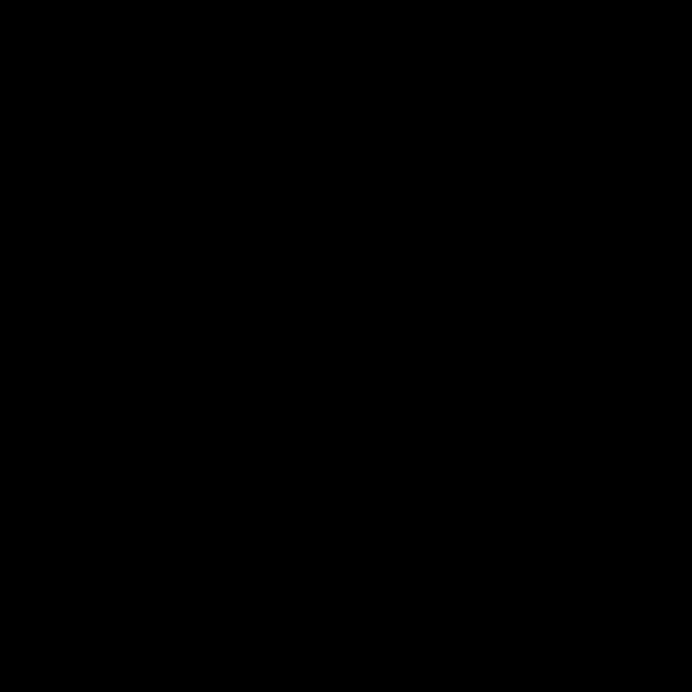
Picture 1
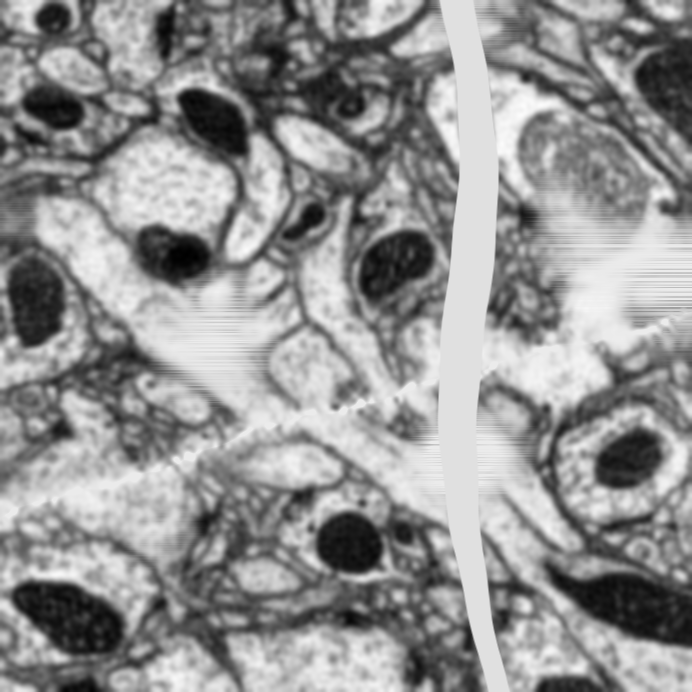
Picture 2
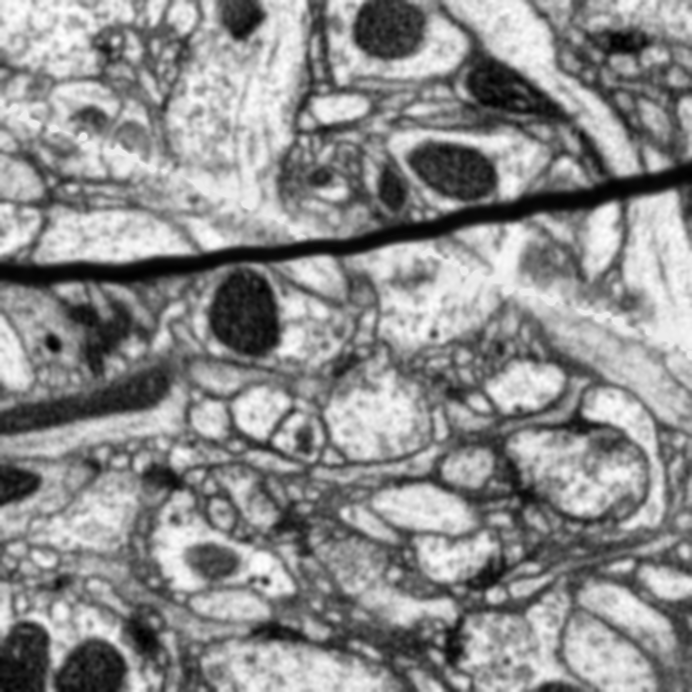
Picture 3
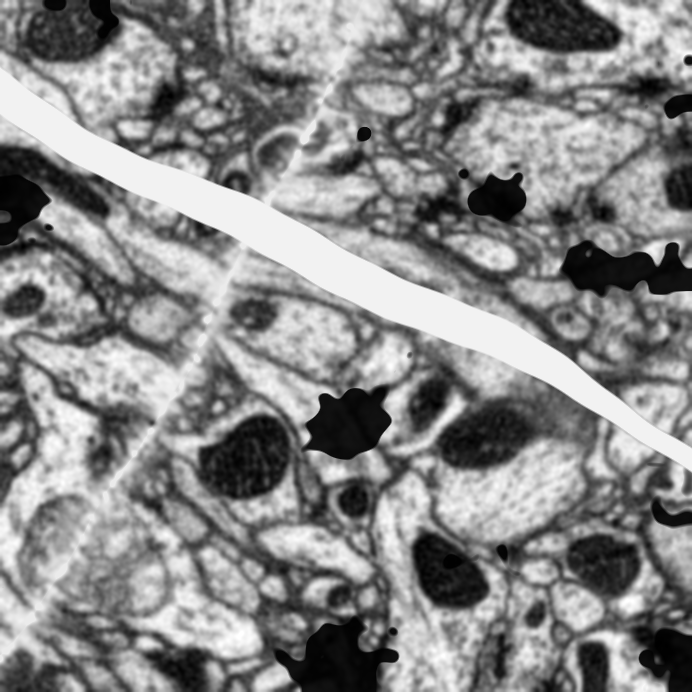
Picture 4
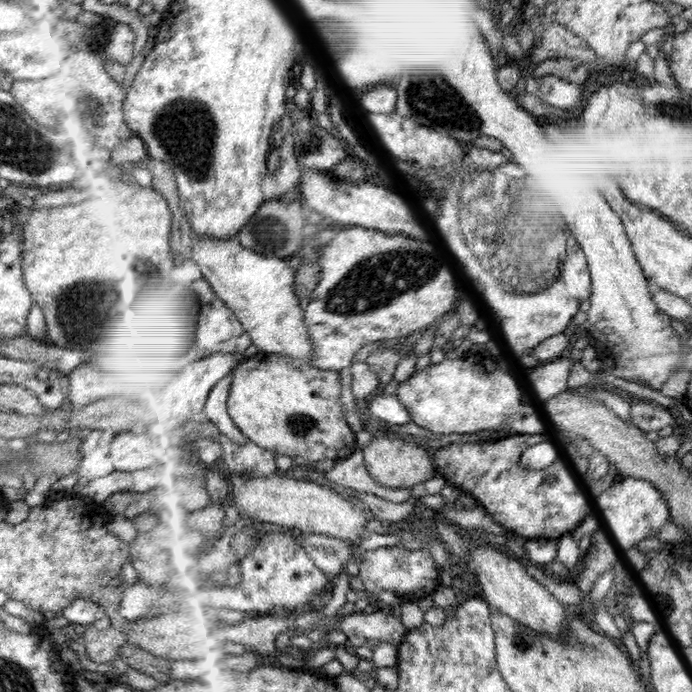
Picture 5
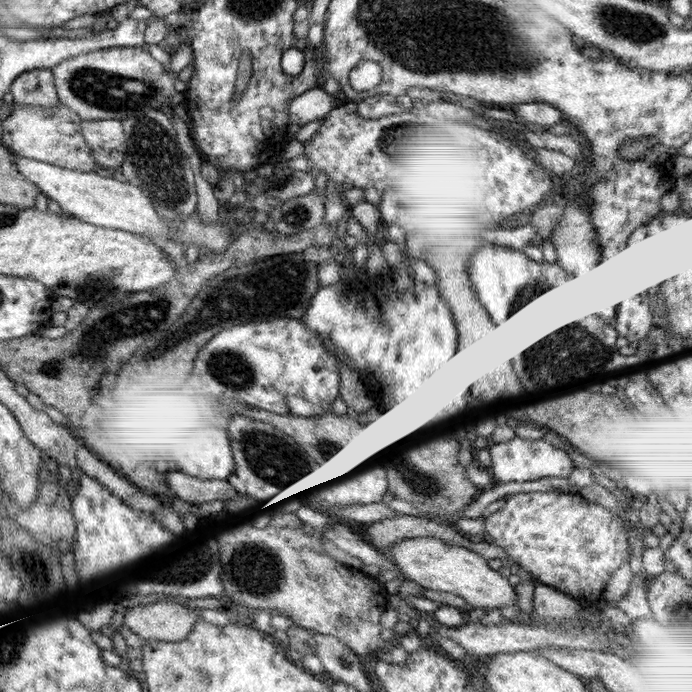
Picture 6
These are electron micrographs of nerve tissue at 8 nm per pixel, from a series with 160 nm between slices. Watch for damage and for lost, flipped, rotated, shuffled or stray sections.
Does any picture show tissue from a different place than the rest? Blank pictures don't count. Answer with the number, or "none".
none

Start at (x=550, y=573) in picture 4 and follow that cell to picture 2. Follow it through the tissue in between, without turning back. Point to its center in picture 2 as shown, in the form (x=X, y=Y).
(x=128, y=104)

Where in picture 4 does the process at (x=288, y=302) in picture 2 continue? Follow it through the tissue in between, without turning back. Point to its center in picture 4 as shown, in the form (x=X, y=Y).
(x=390, y=356)

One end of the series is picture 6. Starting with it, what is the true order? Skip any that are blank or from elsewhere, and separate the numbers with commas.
6, 3, 5, 4, 2

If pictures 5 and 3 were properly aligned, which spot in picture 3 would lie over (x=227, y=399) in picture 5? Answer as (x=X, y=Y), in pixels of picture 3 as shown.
(x=316, y=405)

